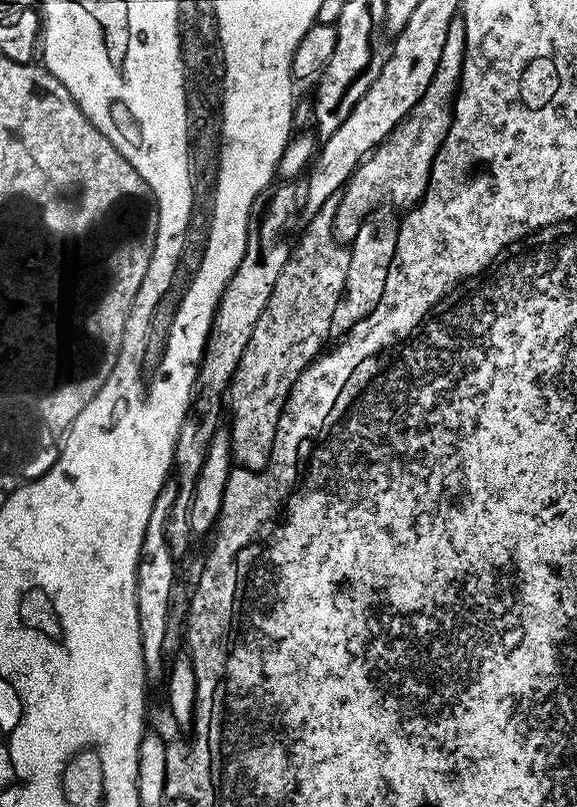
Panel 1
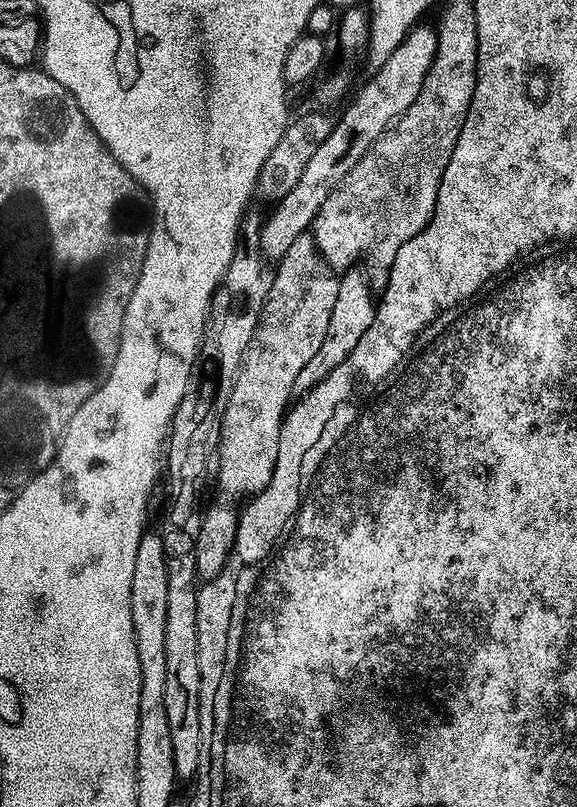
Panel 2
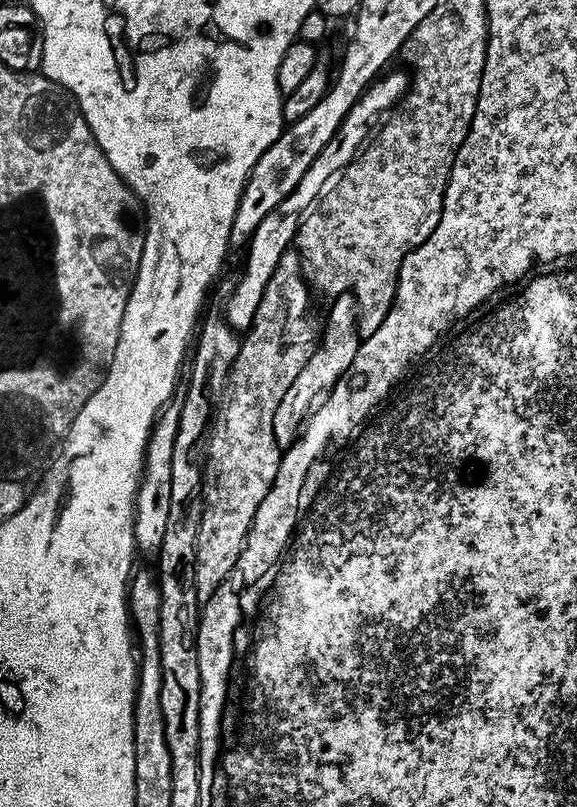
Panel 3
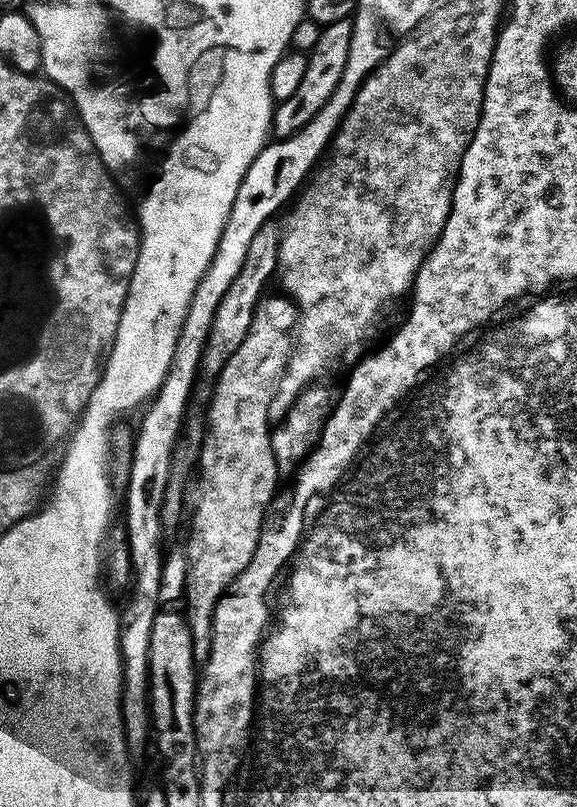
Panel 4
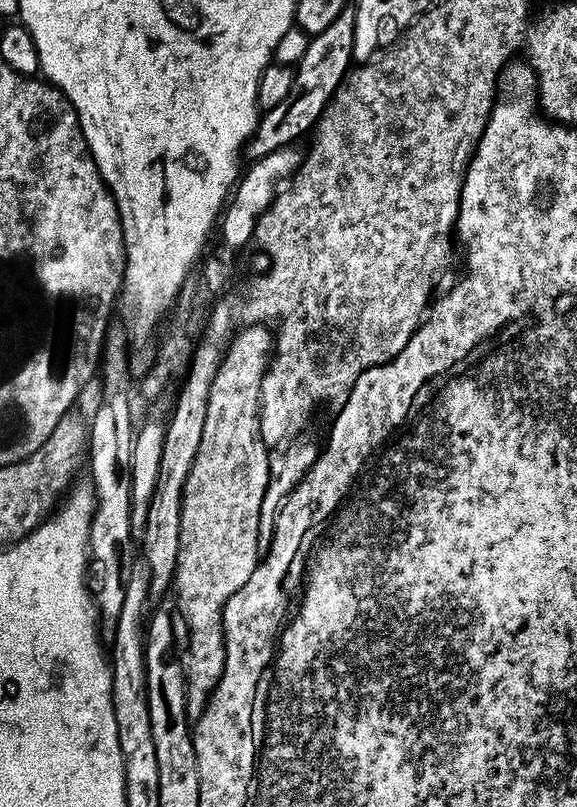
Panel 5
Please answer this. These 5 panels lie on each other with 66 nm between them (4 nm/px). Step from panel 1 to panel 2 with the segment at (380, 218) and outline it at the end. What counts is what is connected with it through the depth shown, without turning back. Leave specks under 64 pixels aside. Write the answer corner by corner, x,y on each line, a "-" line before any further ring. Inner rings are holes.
353,266
340,276
338,298
334,301
334,310
330,314
330,326
326,326
326,338
322,338
318,354
314,354
314,358
302,366
302,374
298,374
292,387
293,393
309,392
318,382
322,382
322,378
326,378
326,374
330,374
330,370
334,370
334,366
341,364
354,350
354,346
358,346
362,334
366,334
366,330
370,330
376,321
377,301
372,301
372,288
358,268

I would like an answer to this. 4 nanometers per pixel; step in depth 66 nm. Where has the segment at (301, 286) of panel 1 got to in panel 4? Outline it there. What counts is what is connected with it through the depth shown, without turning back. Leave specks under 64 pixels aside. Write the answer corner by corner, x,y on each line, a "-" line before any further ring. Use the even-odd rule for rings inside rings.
265,295
256,308
242,346
230,354
230,362
221,370
212,392
212,405
206,415
206,431
198,451
198,472
200,468
200,493
196,496
196,509
192,512
192,529
188,532
188,587
186,589
186,615
192,631
194,654
207,657
212,651
212,619
221,596
240,577
242,570
254,558
254,550
260,541
268,503
276,492
276,459
272,449
272,428
270,427
270,402
276,392
280,376
286,372
288,359
294,356
294,329
298,309
287,295

